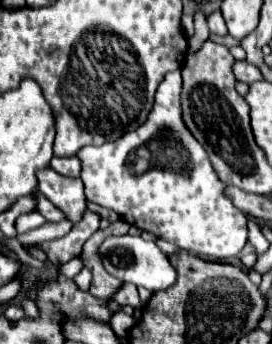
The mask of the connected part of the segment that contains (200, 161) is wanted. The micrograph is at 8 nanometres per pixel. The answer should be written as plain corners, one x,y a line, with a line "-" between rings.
180,70
168,72
166,78
160,82
160,86
158,86
158,90
156,90
156,102
154,102
152,112
148,114
148,120
146,120
140,128
136,128
136,130
132,130
132,132
126,132
124,136
120,136
120,138
114,140
114,142
104,142
102,146
84,146
84,148
80,150
80,154
78,154
80,160
82,160
82,176
80,176
80,178
82,178
84,186
86,186
86,198
88,198
90,202
96,202
98,206
104,206
104,208
114,210
116,214
120,214
120,218
122,218
124,222
128,222
128,224
134,222
140,230
152,232
152,234
156,234
160,240
172,242
172,244
176,244
178,248
184,248
184,250
188,250
188,252
202,254
202,256
208,256
208,258
216,258
216,260
226,260
226,258
238,256
238,254
242,252
242,248
244,248
244,244
246,244
246,238
248,238
248,226
246,226
248,220
246,220
246,216
224,196
224,184
220,182
220,178
218,178
216,172
212,170
206,150
202,148
202,144
200,144
200,142
188,132
188,128
184,126
182,116
180,116
180,86
182,86

